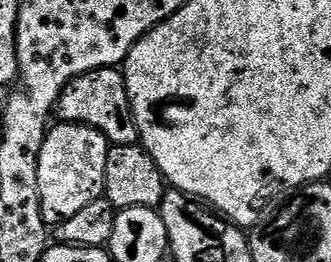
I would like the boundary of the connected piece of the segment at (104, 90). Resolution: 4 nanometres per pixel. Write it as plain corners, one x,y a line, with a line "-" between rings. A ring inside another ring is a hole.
118,68
92,70
72,81
58,99
56,116
61,123
83,124
99,131
111,145
132,146
139,143
138,127
132,114
132,102
128,98
126,78

